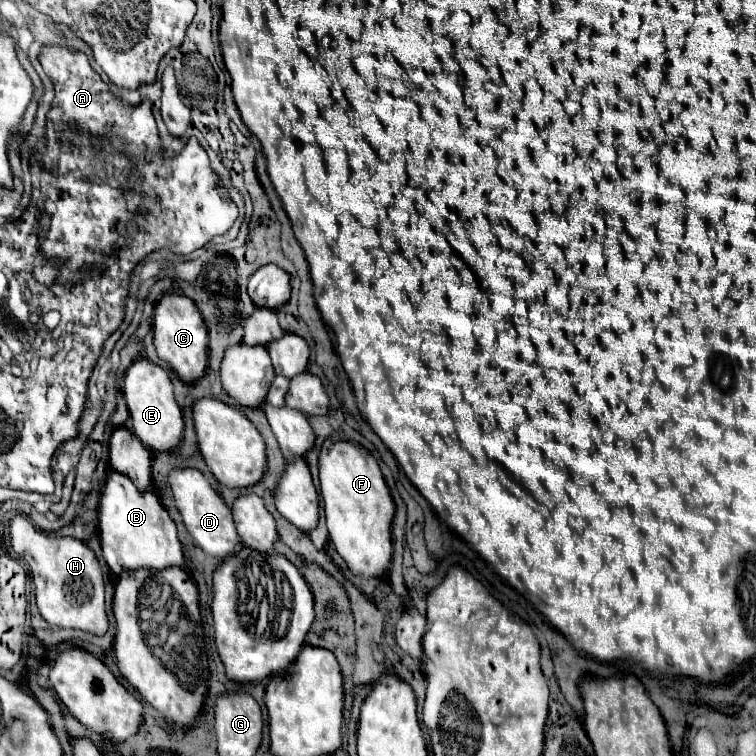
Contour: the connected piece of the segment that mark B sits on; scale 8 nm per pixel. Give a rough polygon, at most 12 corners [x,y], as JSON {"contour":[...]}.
{"contour":[[111,472],[99,536],[107,566],[185,568],[153,492]]}

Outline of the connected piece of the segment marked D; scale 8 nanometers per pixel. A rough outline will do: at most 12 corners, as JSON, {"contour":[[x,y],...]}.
{"contour":[[173,470],[193,542],[227,558],[241,544],[223,498],[199,470]]}

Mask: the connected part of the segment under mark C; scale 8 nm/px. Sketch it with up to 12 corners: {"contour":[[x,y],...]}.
{"contour":[[165,294],[153,312],[157,356],[193,384],[209,336],[193,300]]}

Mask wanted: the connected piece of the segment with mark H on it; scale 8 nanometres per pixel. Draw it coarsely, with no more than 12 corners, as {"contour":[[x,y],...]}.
{"contour":[[11,520],[41,616],[103,636],[105,582],[81,540]]}

